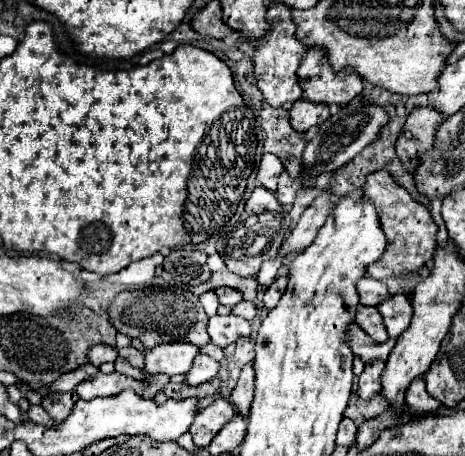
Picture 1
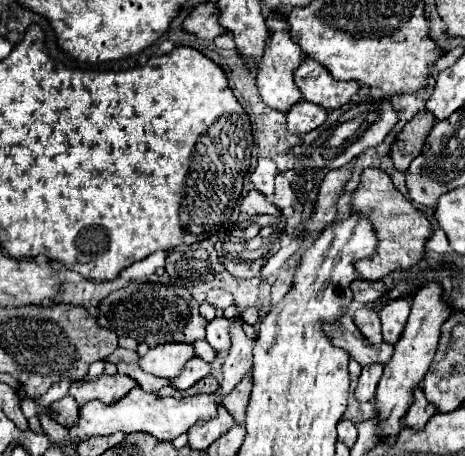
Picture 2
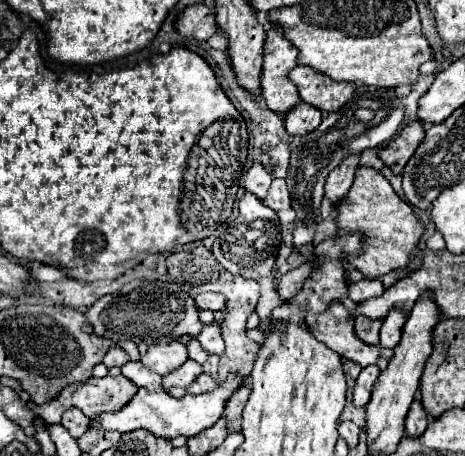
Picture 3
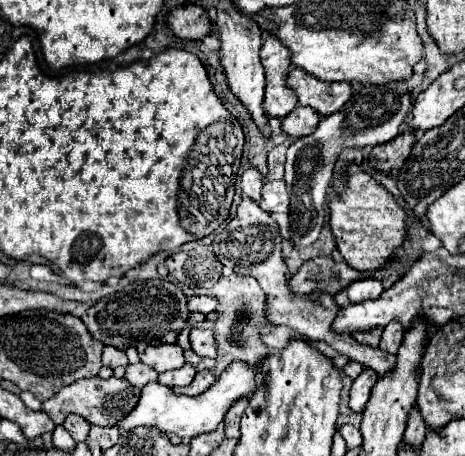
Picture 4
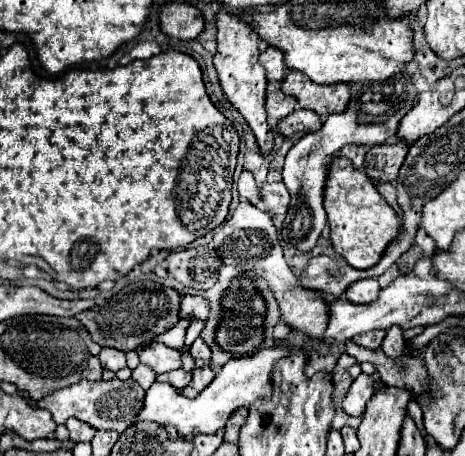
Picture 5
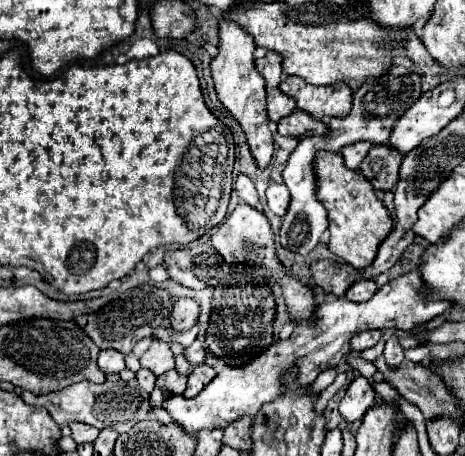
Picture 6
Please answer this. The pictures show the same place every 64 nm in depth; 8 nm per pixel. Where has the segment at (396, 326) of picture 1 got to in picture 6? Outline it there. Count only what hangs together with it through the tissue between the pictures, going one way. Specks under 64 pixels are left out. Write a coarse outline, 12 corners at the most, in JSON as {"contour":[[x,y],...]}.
{"contour":[[394,336],[386,342],[384,358],[388,368],[398,368],[404,350]]}

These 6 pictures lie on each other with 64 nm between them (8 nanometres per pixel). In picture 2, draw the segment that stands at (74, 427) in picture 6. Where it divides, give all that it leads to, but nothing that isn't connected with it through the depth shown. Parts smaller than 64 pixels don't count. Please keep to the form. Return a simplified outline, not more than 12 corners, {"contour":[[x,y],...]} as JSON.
{"contour":[[70,396],[50,408],[62,426],[72,428],[78,422],[80,406]]}

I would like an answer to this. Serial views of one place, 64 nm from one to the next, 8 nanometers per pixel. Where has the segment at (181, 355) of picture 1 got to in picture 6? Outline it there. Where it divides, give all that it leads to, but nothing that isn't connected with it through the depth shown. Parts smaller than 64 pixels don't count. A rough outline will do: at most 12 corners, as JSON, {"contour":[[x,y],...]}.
{"contour":[[152,342],[140,358],[142,368],[162,376],[174,368],[166,342]]}

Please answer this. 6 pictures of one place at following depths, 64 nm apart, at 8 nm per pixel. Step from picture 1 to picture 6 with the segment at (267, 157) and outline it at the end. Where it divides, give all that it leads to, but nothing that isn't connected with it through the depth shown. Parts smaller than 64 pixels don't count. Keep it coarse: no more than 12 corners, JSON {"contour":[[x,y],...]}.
{"contour":[[240,174],[234,186],[242,202],[256,206],[254,182]]}

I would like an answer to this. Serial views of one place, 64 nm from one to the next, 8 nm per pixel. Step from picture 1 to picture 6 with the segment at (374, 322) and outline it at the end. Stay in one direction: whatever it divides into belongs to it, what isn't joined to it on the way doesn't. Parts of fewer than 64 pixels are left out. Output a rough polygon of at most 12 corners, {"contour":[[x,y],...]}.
{"contour":[[380,330],[358,332],[350,348],[362,352],[376,346]]}

